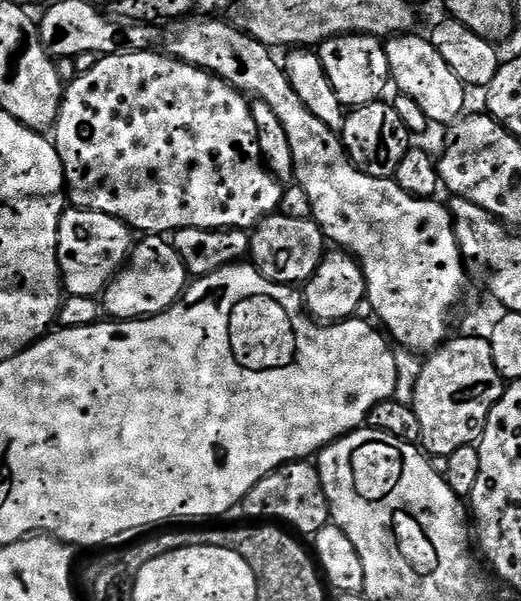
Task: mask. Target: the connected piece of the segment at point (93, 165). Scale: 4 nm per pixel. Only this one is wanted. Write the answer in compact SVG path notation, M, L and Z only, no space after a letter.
M160 50L146 52L117 52L114 56L101 56L94 70L86 70L67 85L62 98L60 113L54 129L54 143L64 167L66 196L75 207L110 214L124 221L129 228L140 234L171 234L178 228L242 228L251 230L261 220L273 215L280 207L284 193L279 180L264 166L258 146L258 130L252 117L251 103L245 93L202 68L195 68L184 60Z

